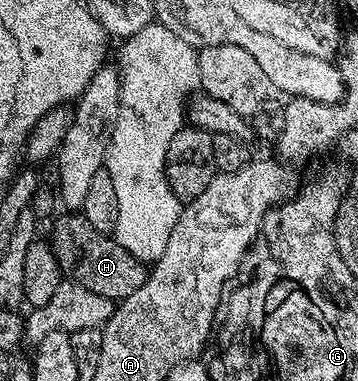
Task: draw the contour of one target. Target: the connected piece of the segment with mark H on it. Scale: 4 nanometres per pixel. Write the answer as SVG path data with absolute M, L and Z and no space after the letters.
M59 216L53 222L54 230L48 236L48 244L56 255L56 263L62 269L63 278L88 287L88 291L96 291L96 295L104 295L115 303L122 302L128 295L132 295L132 291L140 291L140 287L144 287L148 269L143 262L124 251L124 247L120 247L120 243L111 234L93 229L86 222L85 216L66 216L70 217Z

